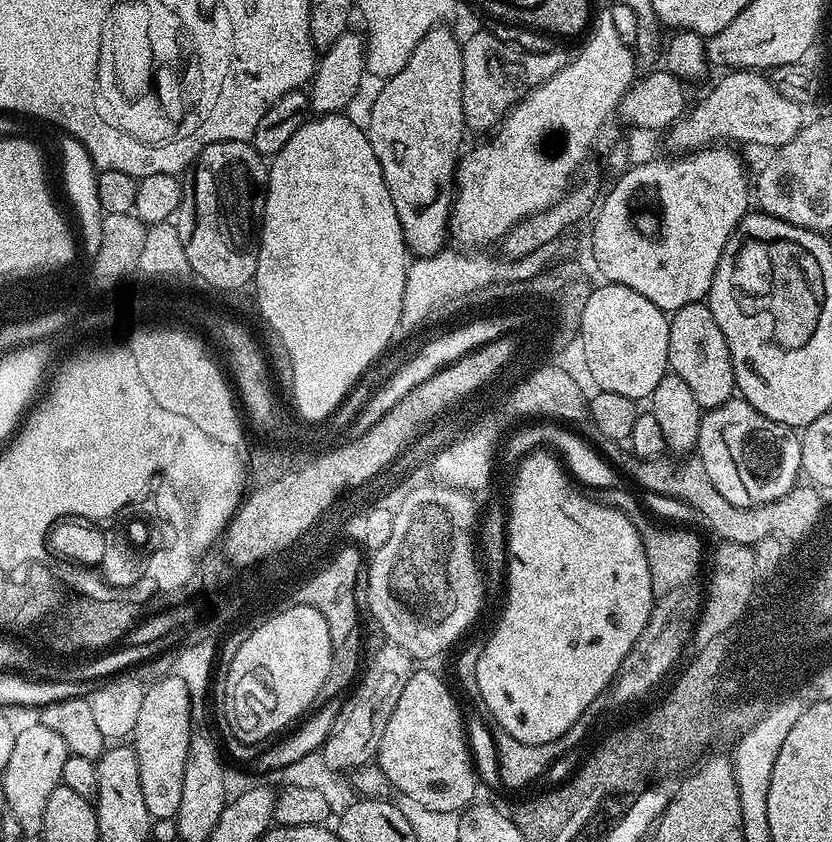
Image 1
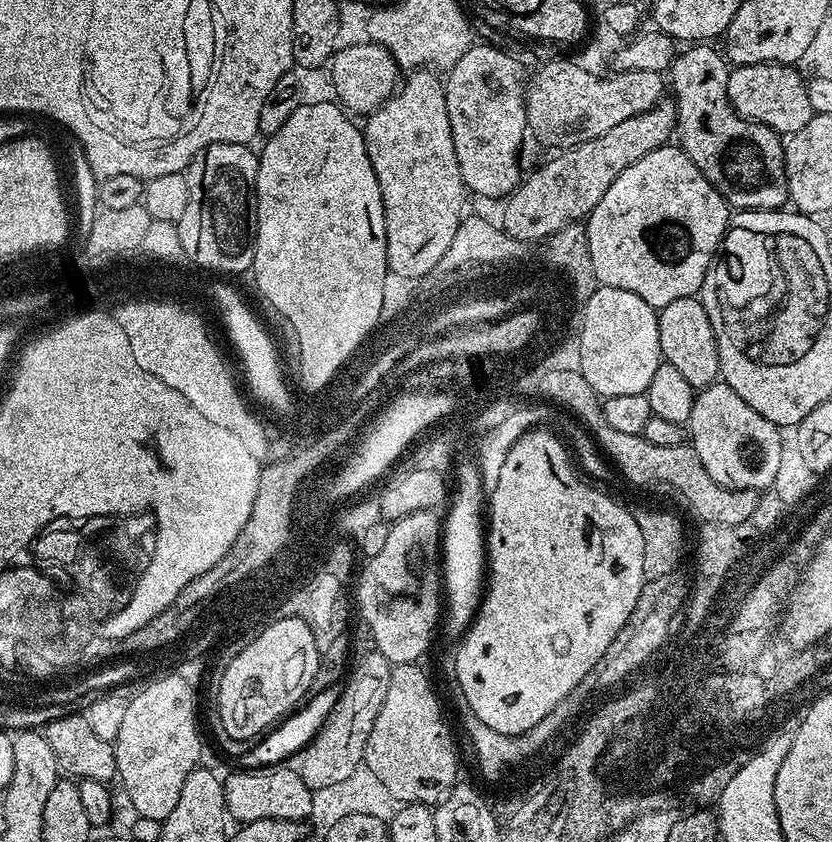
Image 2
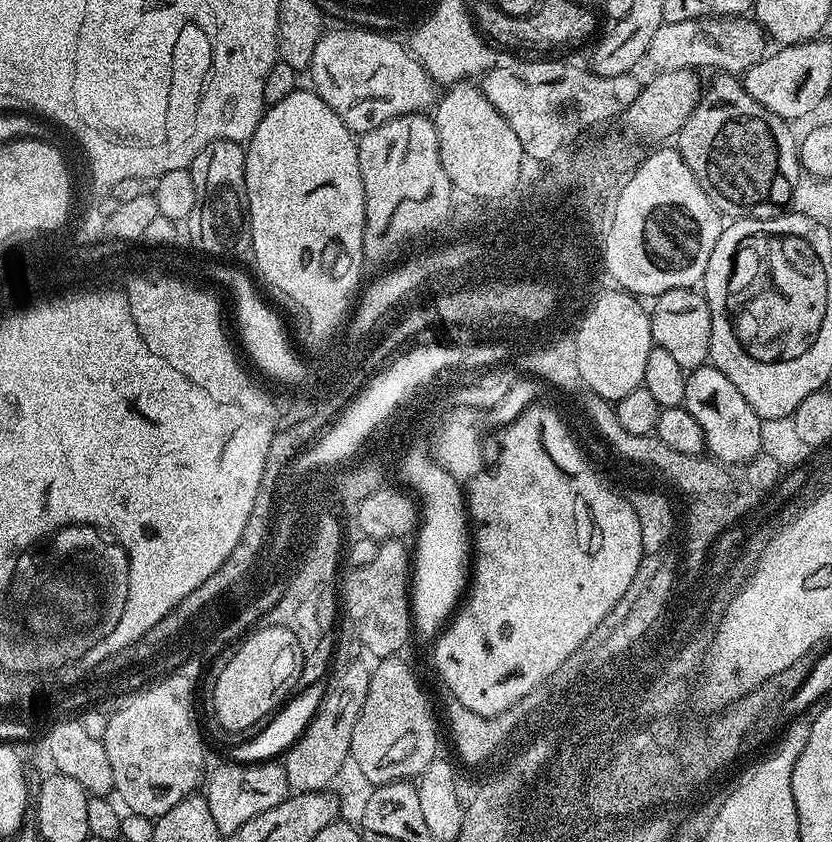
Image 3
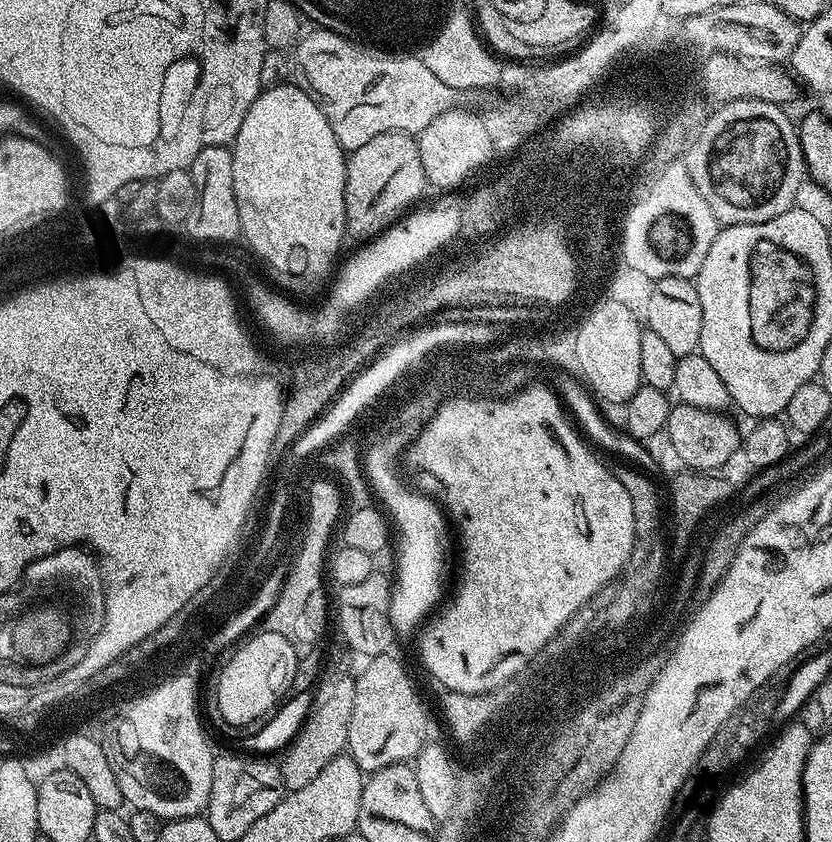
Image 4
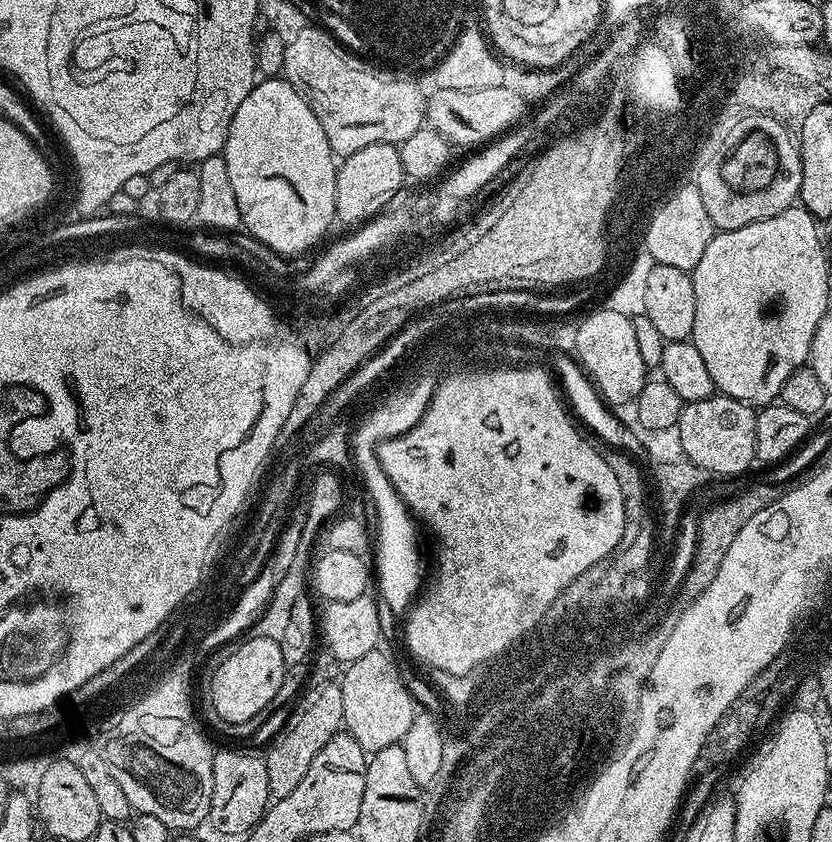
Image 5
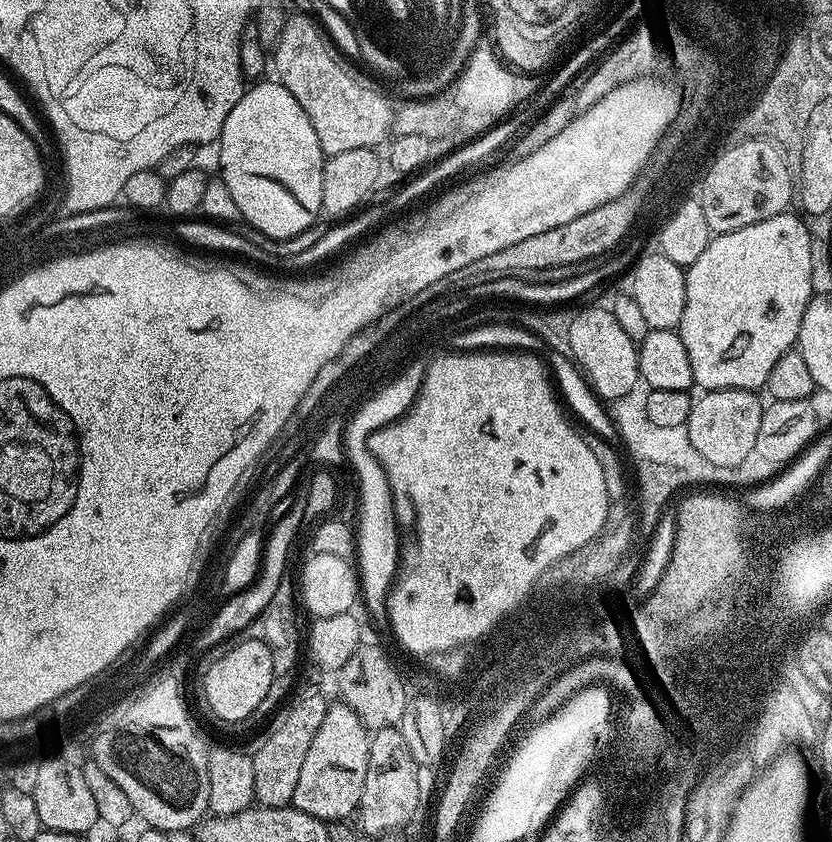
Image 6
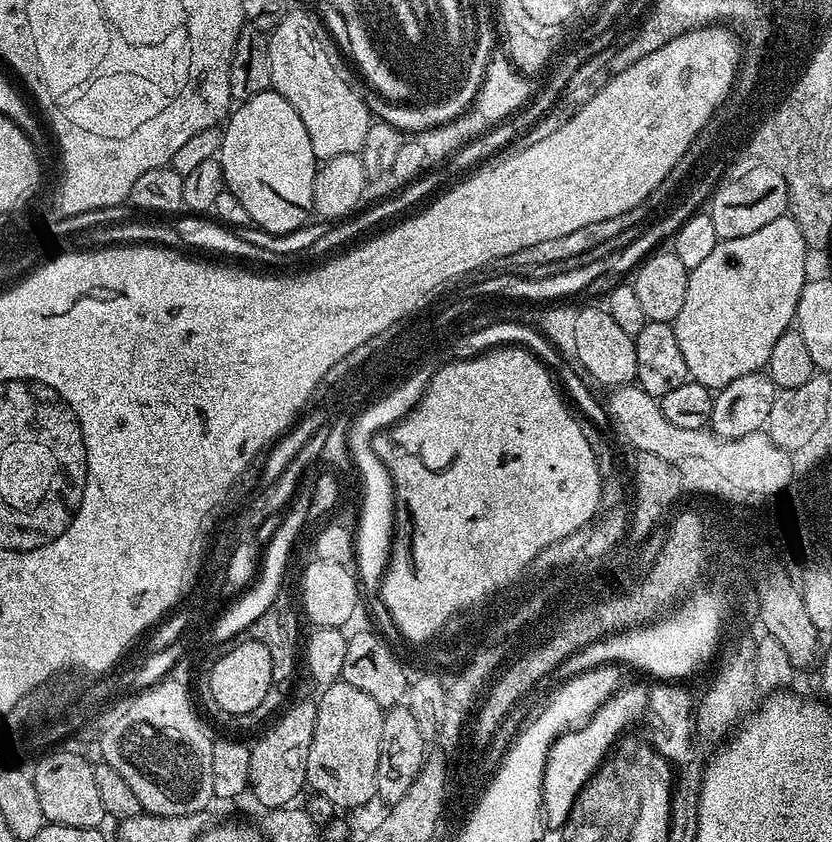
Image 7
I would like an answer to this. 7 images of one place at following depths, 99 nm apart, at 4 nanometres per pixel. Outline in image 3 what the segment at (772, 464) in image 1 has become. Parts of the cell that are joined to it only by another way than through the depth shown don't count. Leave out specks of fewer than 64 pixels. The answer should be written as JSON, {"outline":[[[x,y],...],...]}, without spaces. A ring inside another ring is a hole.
{"outline":[[[711,363],[693,368],[686,375],[686,390],[682,405],[702,426],[707,451],[725,466],[735,466],[752,459],[761,451],[760,415],[738,394],[734,382],[722,374],[722,370],[713,368]]]}

